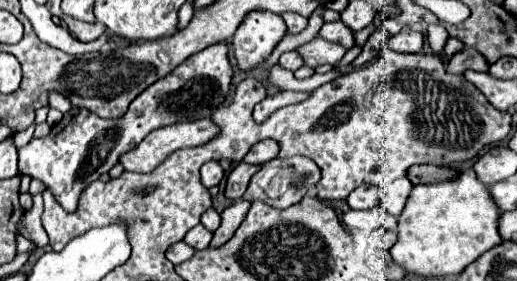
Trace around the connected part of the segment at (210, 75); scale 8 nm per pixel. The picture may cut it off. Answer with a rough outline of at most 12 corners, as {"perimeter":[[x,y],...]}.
{"perimeter":[[226,42],[186,58],[124,118],[72,108],[18,150],[66,212],[152,130],[226,102]]}

